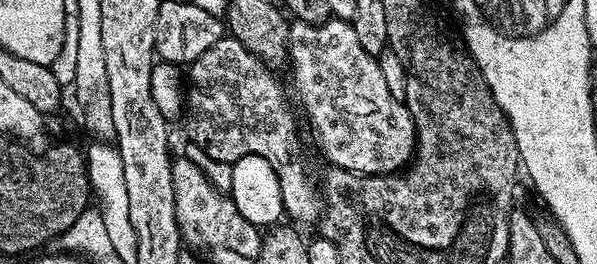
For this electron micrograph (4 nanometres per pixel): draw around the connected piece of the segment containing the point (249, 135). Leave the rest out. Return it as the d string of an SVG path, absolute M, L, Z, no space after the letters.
M225 36L214 44L196 61L191 63L192 82L186 86L186 119L192 138L216 162L231 164L242 156L262 156L270 160L282 188L284 213L293 223L315 223L322 213L322 202L318 197L318 186L312 183L308 170L304 167L304 158L300 155L300 138L296 135L296 122L292 119L292 110L284 99L284 90L276 83L276 78L268 63L254 56L237 38Z

